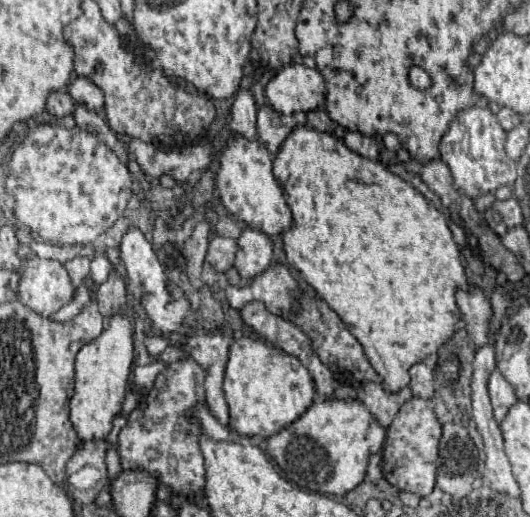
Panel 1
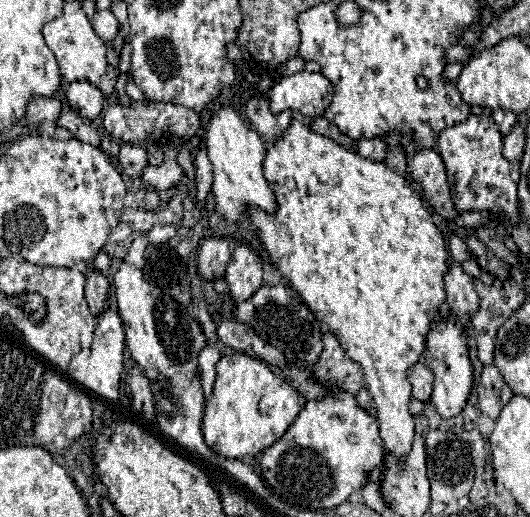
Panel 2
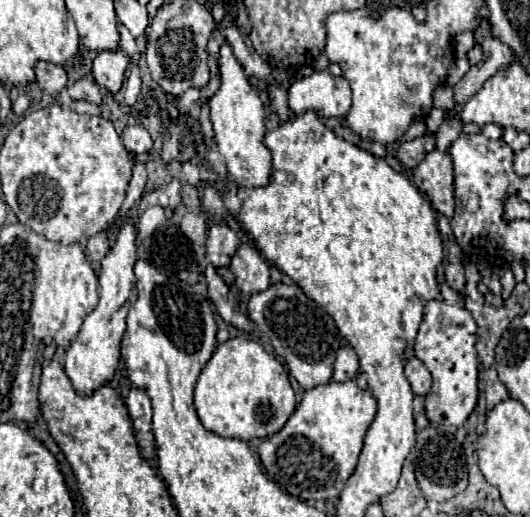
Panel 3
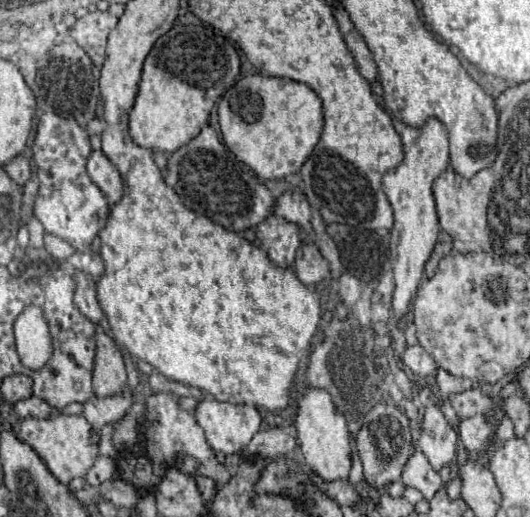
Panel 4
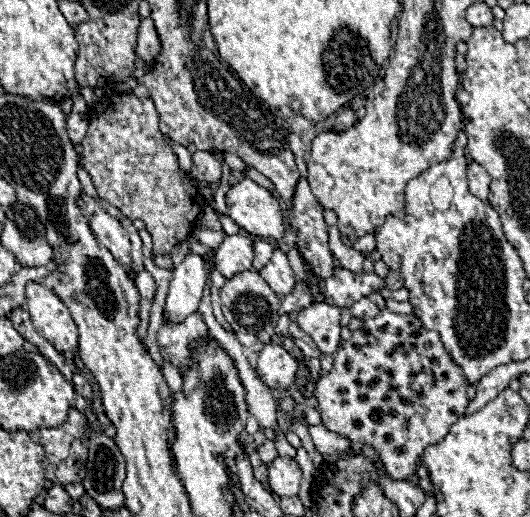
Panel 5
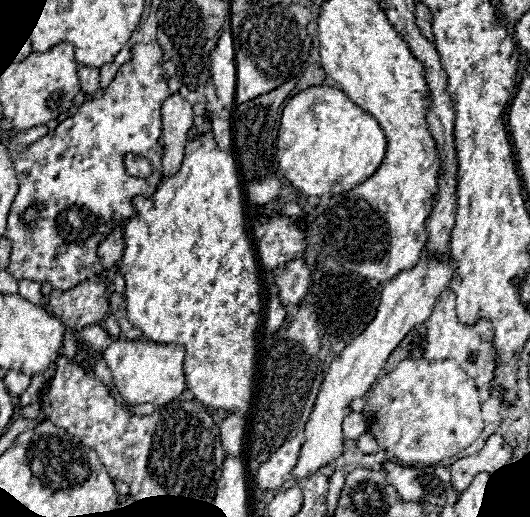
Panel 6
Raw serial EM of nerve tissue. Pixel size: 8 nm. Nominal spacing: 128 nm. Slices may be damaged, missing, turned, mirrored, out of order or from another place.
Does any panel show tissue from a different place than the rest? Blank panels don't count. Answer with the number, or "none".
5

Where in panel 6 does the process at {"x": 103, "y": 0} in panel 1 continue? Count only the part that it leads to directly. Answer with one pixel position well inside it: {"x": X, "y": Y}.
{"x": 284, "y": 505}

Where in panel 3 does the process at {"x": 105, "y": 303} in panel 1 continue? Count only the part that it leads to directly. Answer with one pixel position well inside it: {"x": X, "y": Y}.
{"x": 97, "y": 247}

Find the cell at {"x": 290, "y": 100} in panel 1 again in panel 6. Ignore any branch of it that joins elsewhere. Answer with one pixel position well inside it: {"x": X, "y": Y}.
{"x": 143, "y": 370}

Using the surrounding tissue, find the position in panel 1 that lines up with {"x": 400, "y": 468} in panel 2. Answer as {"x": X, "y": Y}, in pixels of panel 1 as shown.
{"x": 408, "y": 456}

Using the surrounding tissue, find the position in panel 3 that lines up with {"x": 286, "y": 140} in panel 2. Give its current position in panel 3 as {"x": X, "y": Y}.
{"x": 299, "y": 137}

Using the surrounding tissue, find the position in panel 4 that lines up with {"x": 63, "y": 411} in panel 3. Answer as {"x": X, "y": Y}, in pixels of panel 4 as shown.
{"x": 447, "y": 82}

